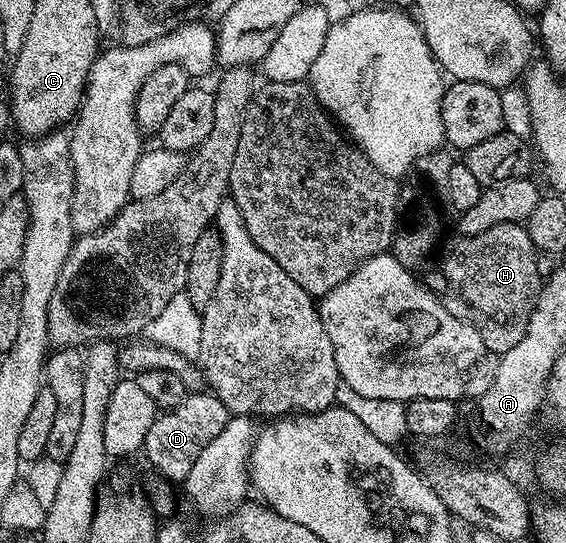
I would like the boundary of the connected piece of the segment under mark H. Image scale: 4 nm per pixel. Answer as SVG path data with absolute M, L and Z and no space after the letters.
M518 223L494 225L484 233L465 235L459 241L461 243L454 244L452 252L444 259L444 279L448 282L446 306L459 319L472 324L488 351L497 357L502 356L514 349L518 341L522 341L522 336L530 325L530 313L534 313L540 296L542 274L540 275L540 263L536 260L536 246L534 241L530 241L527 226Z

